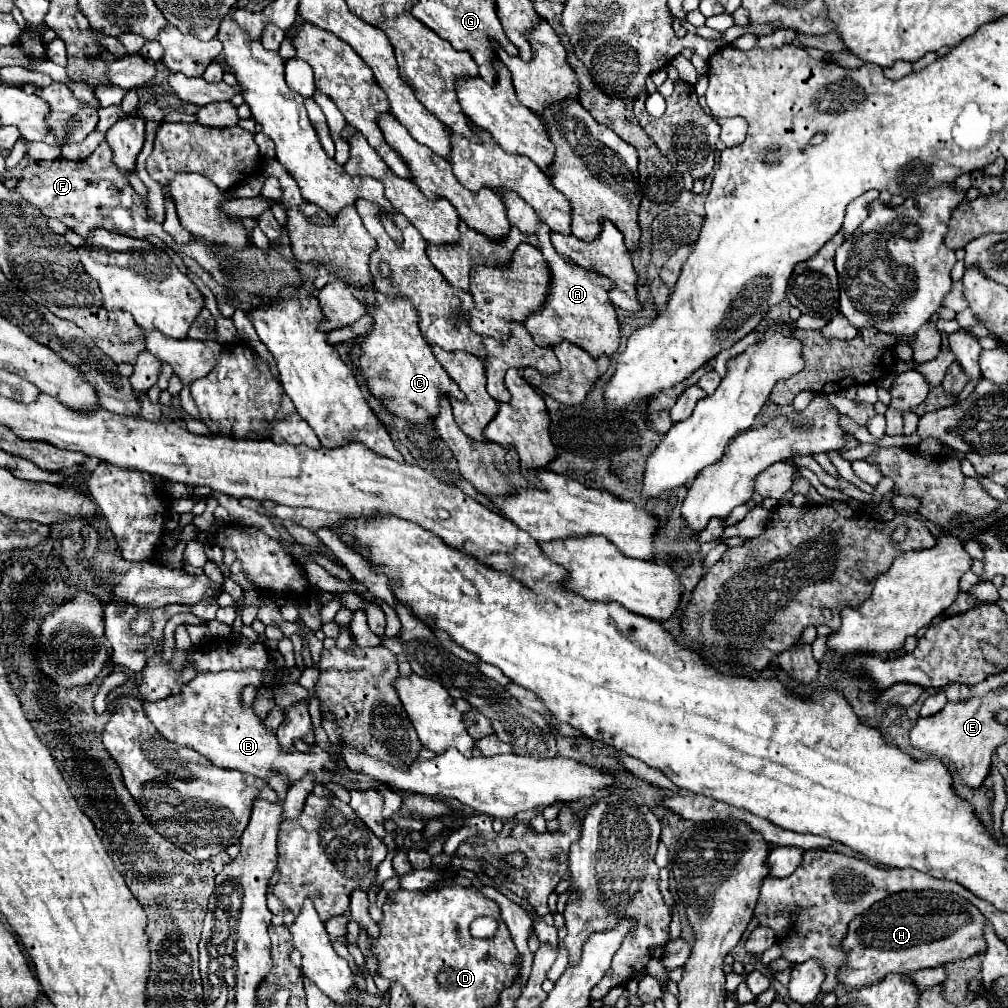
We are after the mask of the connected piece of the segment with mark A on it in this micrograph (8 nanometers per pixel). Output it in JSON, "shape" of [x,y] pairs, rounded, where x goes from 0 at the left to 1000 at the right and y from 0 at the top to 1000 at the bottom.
{"shape":[[[496,188],[494,194],[502,204],[506,224],[514,226],[518,232],[534,236],[534,246],[540,258],[544,260],[544,268],[546,268],[546,284],[542,298],[536,304],[536,308],[528,310],[520,317],[520,325],[526,329],[526,333],[534,343],[548,343],[550,339],[565,337],[571,343],[585,349],[589,355],[593,355],[595,351],[607,353],[615,343],[615,321],[611,317],[609,304],[605,302],[603,296],[603,288],[607,286],[607,280],[603,280],[603,276],[599,276],[597,272],[591,272],[589,268],[577,268],[575,264],[556,254],[546,240],[544,224],[540,224],[540,220],[536,220],[528,204],[524,204],[518,196],[512,196],[508,188]]]}

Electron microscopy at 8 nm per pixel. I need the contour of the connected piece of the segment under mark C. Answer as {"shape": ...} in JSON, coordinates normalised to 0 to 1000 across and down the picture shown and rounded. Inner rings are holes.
{"shape":[[[371,284],[369,292],[373,302],[361,302],[363,313],[369,315],[369,325],[355,333],[357,341],[351,345],[351,353],[357,357],[367,389],[377,395],[387,409],[405,415],[413,425],[425,425],[437,407],[437,391],[448,391],[454,397],[460,397],[460,391],[431,355],[425,339],[417,331],[413,308],[405,296],[379,292]]]}

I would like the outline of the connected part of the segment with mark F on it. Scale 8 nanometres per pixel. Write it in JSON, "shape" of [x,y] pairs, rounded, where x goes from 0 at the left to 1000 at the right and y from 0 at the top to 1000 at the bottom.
{"shape":[[[105,139],[99,141],[99,145],[83,159],[52,159],[52,161],[30,161],[22,167],[20,179],[16,183],[16,192],[20,192],[26,200],[34,202],[46,216],[58,216],[62,222],[71,226],[75,232],[85,236],[91,226],[103,226],[115,232],[131,234],[131,236],[145,236],[145,234],[157,234],[167,244],[171,244],[175,250],[187,248],[187,254],[194,256],[202,268],[210,272],[210,276],[218,282],[226,282],[224,274],[220,272],[220,262],[216,260],[216,250],[202,242],[200,238],[190,236],[187,246],[175,244],[171,236],[163,230],[161,222],[155,222],[147,218],[145,212],[145,200],[143,194],[139,194],[127,181],[127,177],[115,167],[111,161],[111,149]]]}

